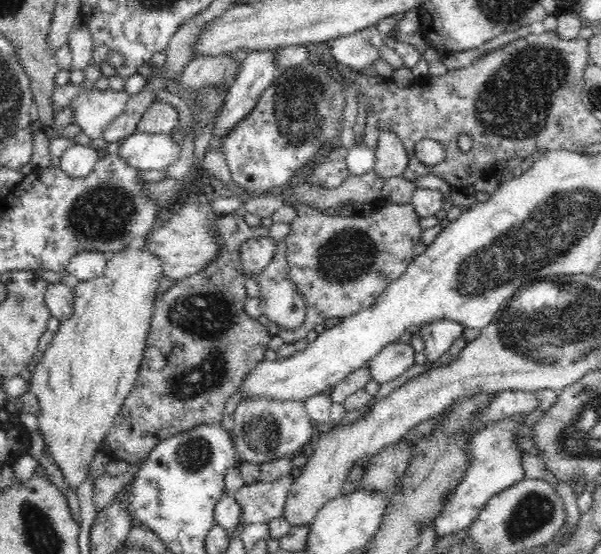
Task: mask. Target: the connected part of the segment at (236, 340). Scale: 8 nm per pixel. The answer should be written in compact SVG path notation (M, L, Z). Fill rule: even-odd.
M236 214L219 217L216 225L221 253L215 257L205 269L189 277L177 280L173 286L156 300L151 315L151 329L147 333L147 345L143 351L143 361L139 365L137 379L122 408L115 418L110 433L107 433L101 446L112 460L123 460L129 464L137 464L144 460L149 452L161 441L197 427L198 425L220 425L225 413L227 399L231 397L246 378L246 375L259 362L263 362L269 340L272 335L266 328L266 323L260 323L245 312L248 299L245 281L247 276L241 271L239 247L249 239L268 237L269 228L249 227L244 217Z

